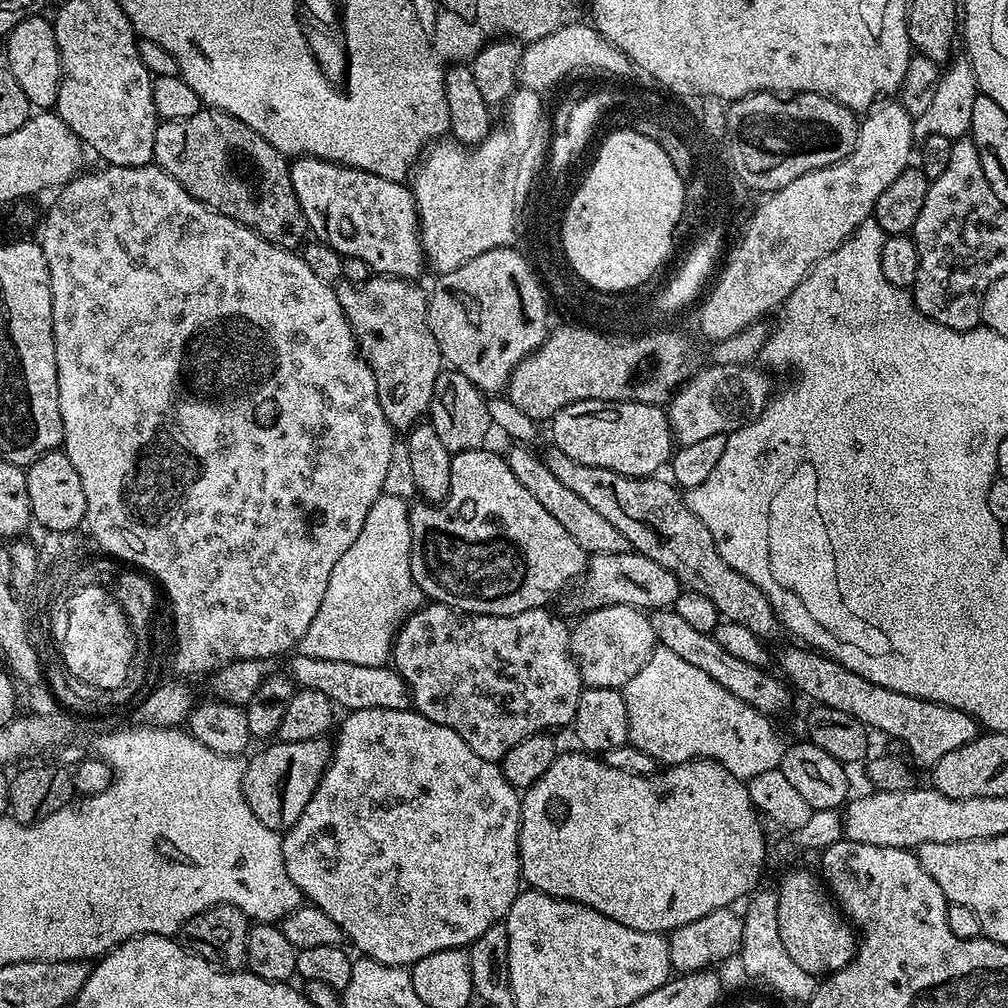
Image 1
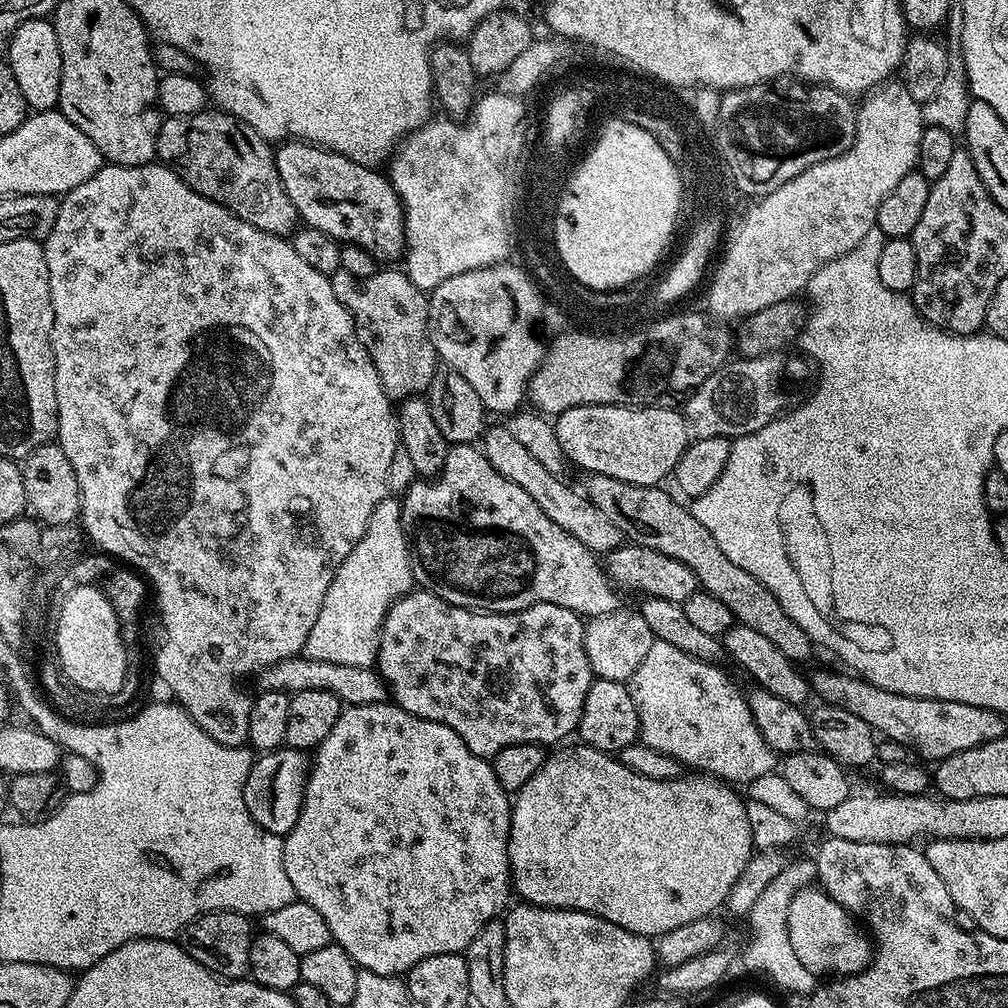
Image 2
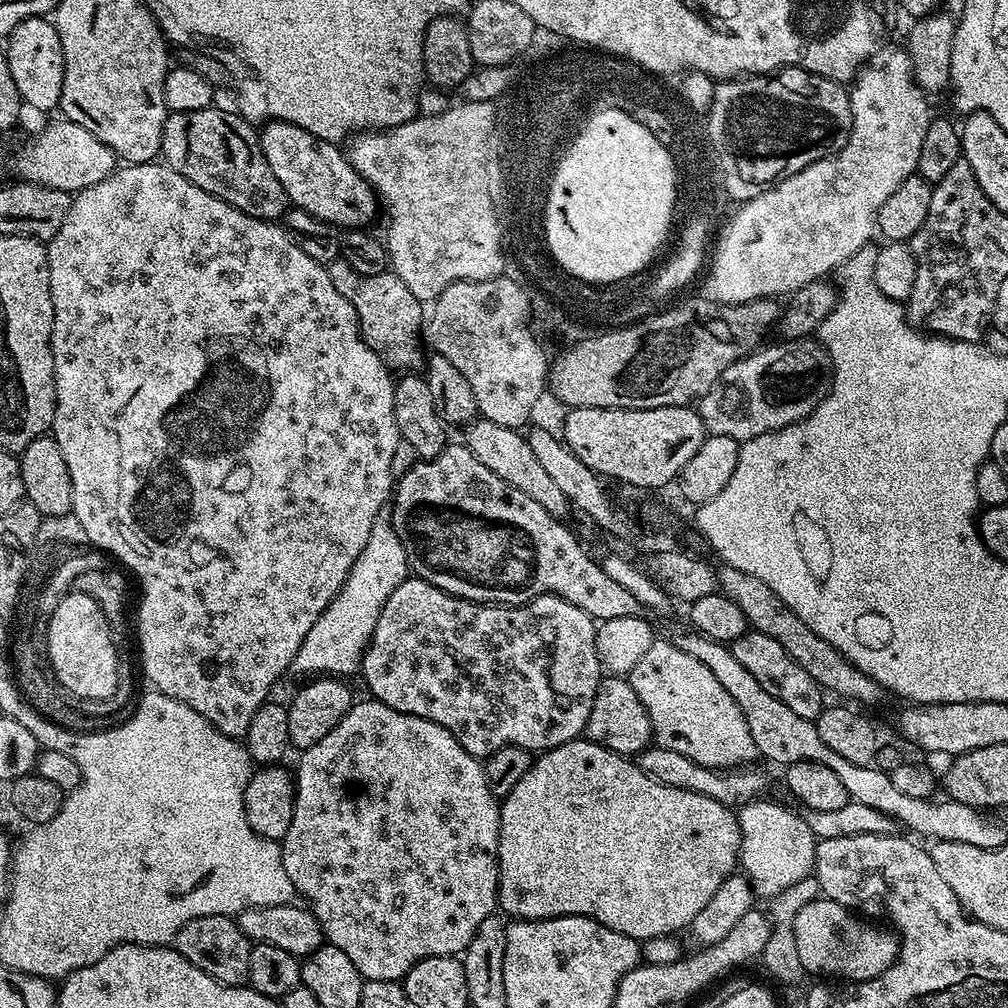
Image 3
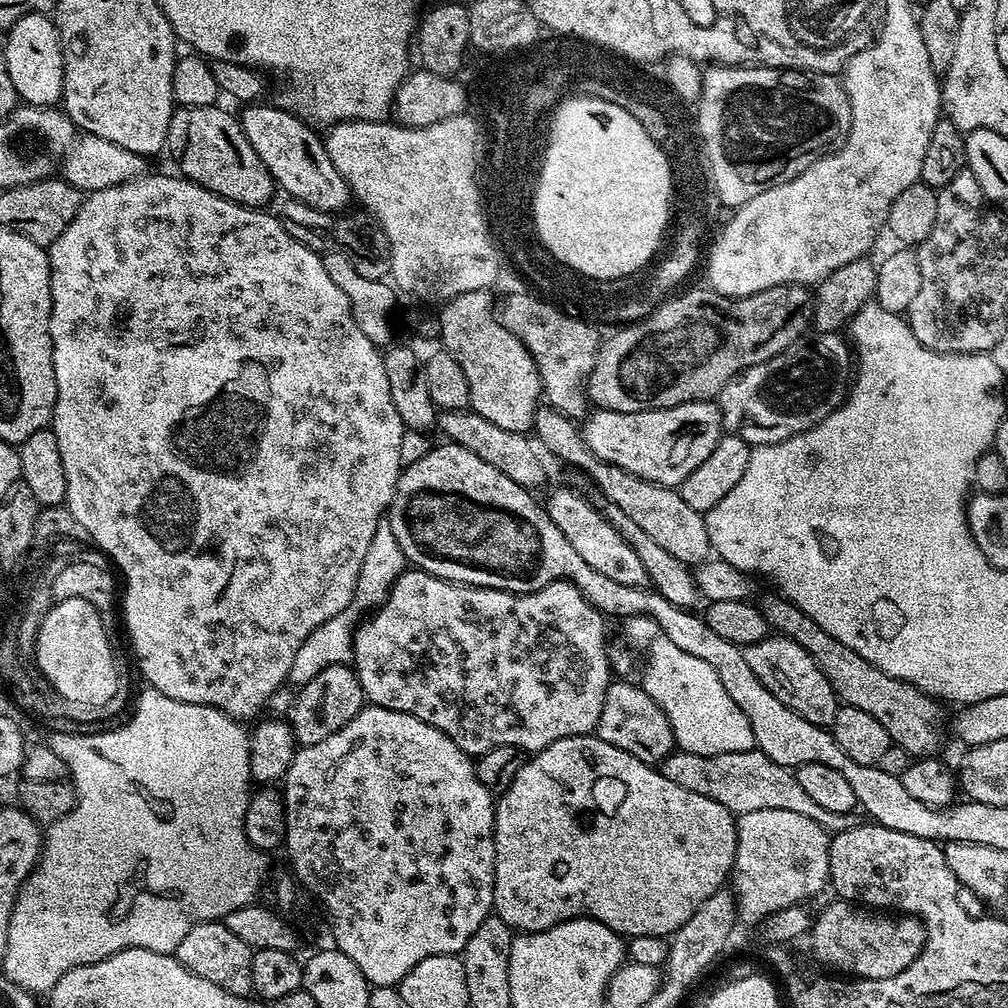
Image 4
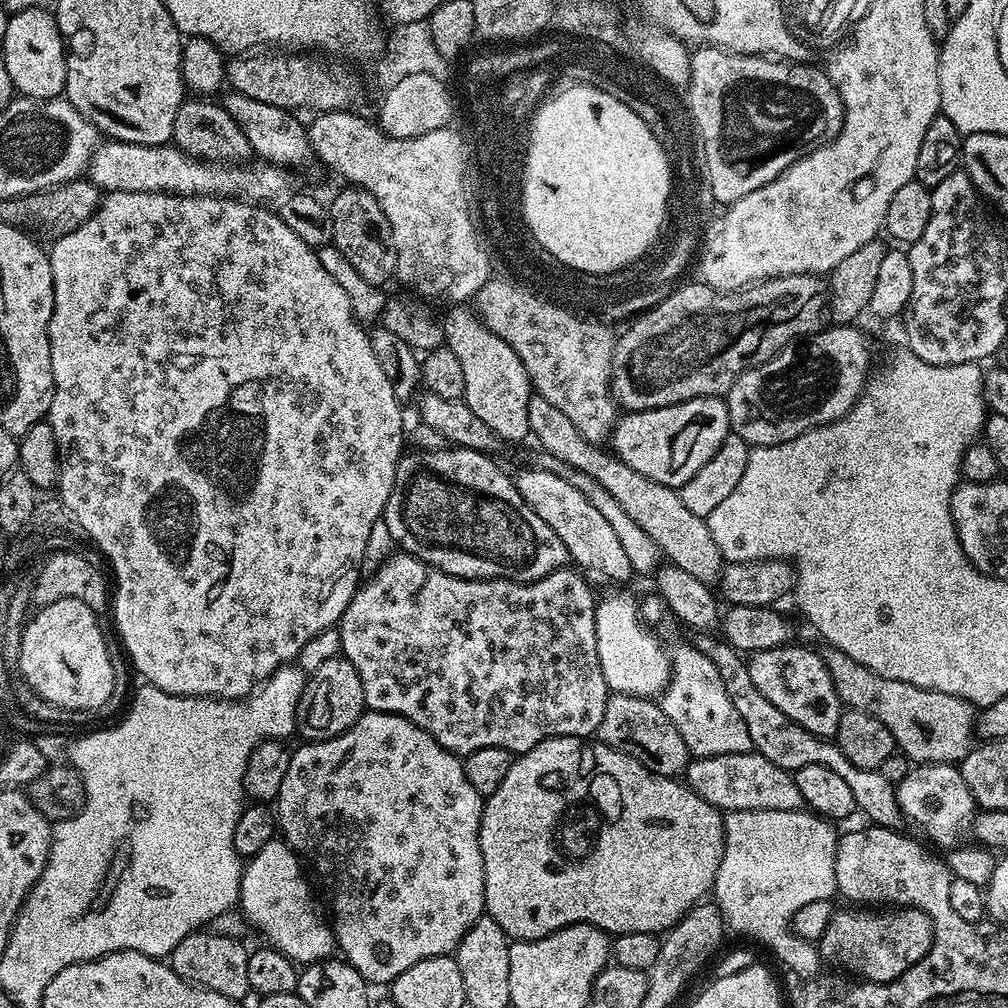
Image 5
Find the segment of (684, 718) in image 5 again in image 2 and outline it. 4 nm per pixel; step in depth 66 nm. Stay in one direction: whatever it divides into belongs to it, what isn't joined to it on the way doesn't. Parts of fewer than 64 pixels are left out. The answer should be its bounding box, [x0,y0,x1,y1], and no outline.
[627,639,778,786]

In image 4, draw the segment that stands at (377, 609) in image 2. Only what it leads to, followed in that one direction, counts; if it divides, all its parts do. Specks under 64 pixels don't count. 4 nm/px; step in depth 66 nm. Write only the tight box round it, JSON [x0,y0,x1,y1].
[287,518,406,688]

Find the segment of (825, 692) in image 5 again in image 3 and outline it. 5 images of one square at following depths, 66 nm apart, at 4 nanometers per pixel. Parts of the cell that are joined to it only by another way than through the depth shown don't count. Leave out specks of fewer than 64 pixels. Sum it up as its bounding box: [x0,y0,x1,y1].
[730,630,826,722]

